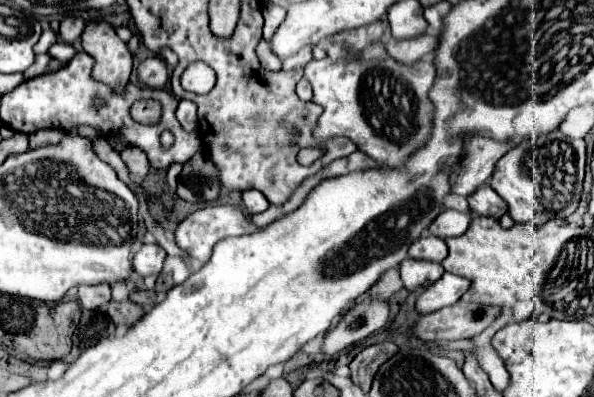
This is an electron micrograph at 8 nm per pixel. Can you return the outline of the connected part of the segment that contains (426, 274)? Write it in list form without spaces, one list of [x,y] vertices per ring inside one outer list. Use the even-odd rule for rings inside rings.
[[[407,258],[401,262],[399,272],[401,272],[401,280],[403,280],[405,288],[409,292],[413,292],[419,286],[431,286],[433,282],[437,282],[445,270],[441,264],[435,264],[435,262]]]

